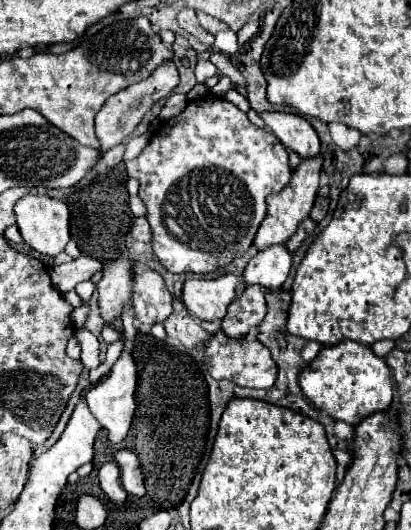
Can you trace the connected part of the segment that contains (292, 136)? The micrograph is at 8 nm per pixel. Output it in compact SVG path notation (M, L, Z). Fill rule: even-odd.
M262 112L260 118L266 122L266 128L300 158L310 158L320 152L318 134L302 116L288 112Z

